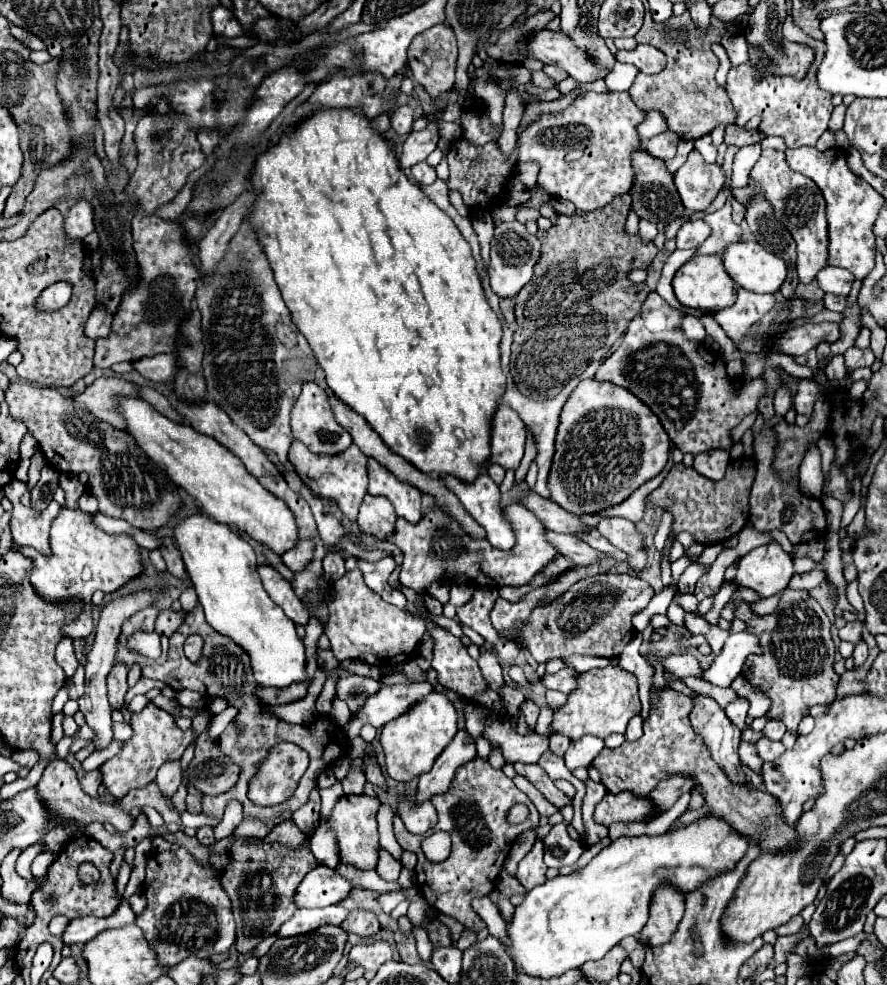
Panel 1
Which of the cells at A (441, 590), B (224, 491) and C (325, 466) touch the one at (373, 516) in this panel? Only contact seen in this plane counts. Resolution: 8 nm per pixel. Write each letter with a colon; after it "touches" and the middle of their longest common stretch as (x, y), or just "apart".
A: apart
B: apart
C: touches (360, 505)

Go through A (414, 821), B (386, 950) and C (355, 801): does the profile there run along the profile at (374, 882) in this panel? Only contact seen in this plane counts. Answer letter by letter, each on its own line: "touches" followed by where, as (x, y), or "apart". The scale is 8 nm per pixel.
A: apart
B: apart
C: touches (356, 867)

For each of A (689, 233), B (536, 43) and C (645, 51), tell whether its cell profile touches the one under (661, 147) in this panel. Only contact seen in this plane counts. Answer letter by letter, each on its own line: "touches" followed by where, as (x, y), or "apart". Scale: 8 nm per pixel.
A: apart
B: apart
C: apart

